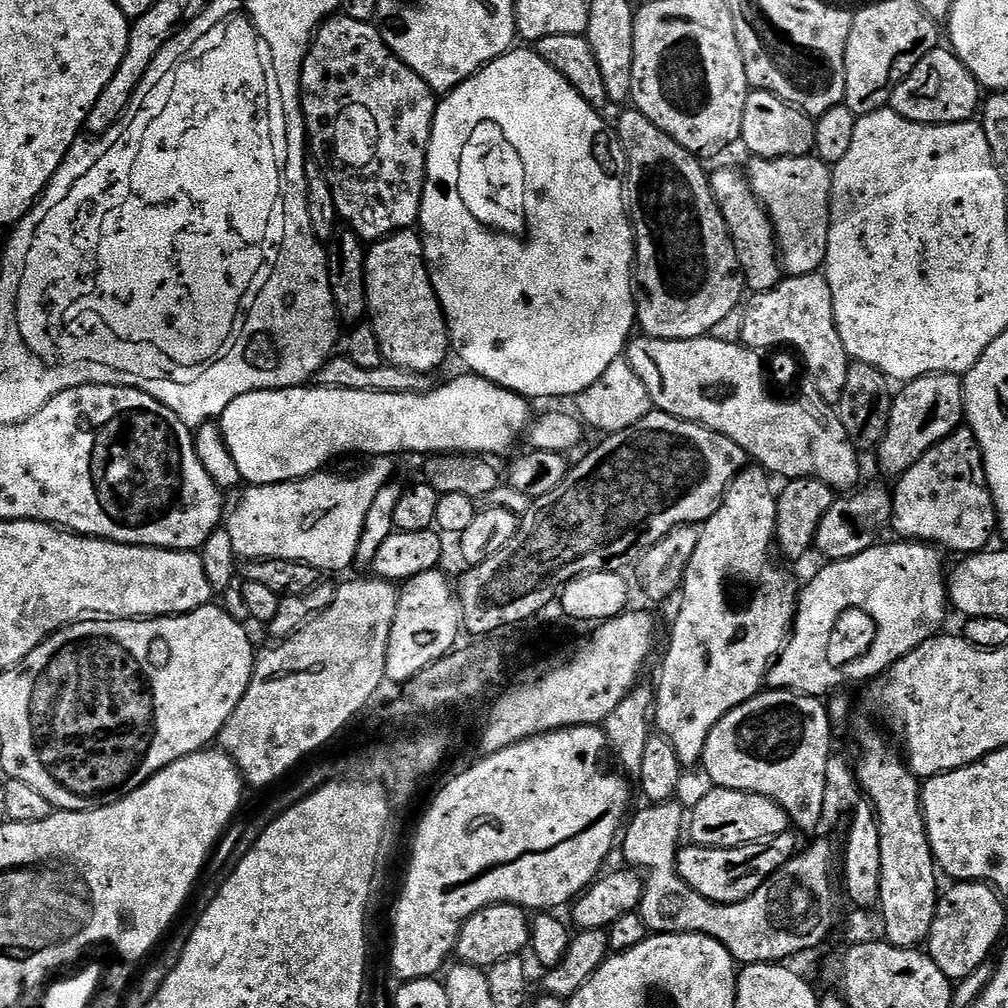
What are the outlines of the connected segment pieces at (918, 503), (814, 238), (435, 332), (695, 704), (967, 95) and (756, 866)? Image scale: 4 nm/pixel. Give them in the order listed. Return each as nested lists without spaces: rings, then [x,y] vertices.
[[[961,426],[949,434],[944,440],[938,442],[919,458],[914,466],[898,476],[895,481],[896,488],[891,489],[892,519],[890,528],[897,532],[897,537],[908,542],[923,542],[931,544],[949,553],[971,554],[983,552],[994,540],[994,533],[998,528],[996,508],[992,504],[992,495],[984,478],[982,457],[976,436],[971,428]]]
[[[815,154],[777,160],[752,158],[749,161],[746,179],[772,219],[783,271],[788,276],[820,272],[830,238],[832,168]]]
[[[415,231],[394,232],[377,240],[364,257],[370,323],[387,363],[432,374],[450,356],[448,320],[424,262],[424,241]]]
[[[759,466],[745,467],[743,472],[738,473],[735,480],[728,487],[728,493],[724,495],[724,501],[720,503],[720,509],[711,518],[705,520],[699,529],[700,537],[698,538],[693,556],[689,560],[688,568],[684,571],[682,585],[682,595],[684,594],[684,597],[680,600],[680,609],[677,610],[676,621],[672,624],[672,641],[668,644],[668,653],[665,654],[664,665],[660,668],[660,681],[655,681],[654,684],[655,731],[659,735],[665,736],[670,742],[670,746],[674,746],[674,754],[678,754],[681,765],[684,766],[689,766],[688,764],[699,765],[703,761],[706,738],[710,738],[710,730],[721,718],[726,714],[730,714],[730,710],[742,706],[750,698],[760,695],[768,678],[769,667],[775,661],[776,657],[784,651],[784,645],[787,643],[788,637],[794,627],[798,584],[792,581],[791,574],[779,564],[781,561],[774,555],[776,501],[778,496],[774,488],[772,492],[771,482],[773,483],[769,473],[765,472]]]
[[[937,46],[910,70],[910,74],[892,92],[890,106],[902,118],[919,124],[966,124],[981,111],[982,89],[970,70],[944,46]]]
[[[789,830],[760,844],[743,844],[733,848],[711,848],[688,842],[677,851],[676,873],[686,886],[690,886],[690,890],[698,890],[702,898],[710,898],[710,902],[719,904],[737,904],[750,898],[762,882],[769,880],[779,868],[784,868],[786,862],[792,860],[798,851],[795,835],[795,831]]]

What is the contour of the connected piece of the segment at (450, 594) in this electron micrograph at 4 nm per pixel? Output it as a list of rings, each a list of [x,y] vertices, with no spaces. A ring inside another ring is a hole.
[[[439,567],[426,570],[422,574],[414,574],[414,578],[403,581],[398,610],[394,610],[394,626],[390,626],[390,642],[386,646],[385,677],[393,680],[397,686],[403,686],[413,680],[426,666],[438,662],[449,655],[457,647],[456,639],[462,633],[462,617],[460,615],[460,597],[457,589],[448,581],[448,576],[440,572]]]

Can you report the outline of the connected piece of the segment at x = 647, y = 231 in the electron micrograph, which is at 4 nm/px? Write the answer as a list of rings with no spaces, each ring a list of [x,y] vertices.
[[[634,106],[629,107],[629,112],[624,112],[614,120],[614,135],[620,142],[620,151],[622,153],[622,175],[624,178],[624,191],[626,193],[626,207],[628,210],[628,219],[632,222],[632,235],[636,238],[636,258],[634,261],[634,291],[636,293],[636,323],[639,331],[646,336],[653,336],[659,340],[693,340],[699,336],[706,336],[712,333],[715,324],[721,318],[726,318],[730,310],[741,307],[742,299],[740,295],[745,295],[746,285],[744,278],[740,274],[740,263],[734,250],[734,242],[728,233],[726,222],[722,218],[722,210],[718,210],[718,202],[712,193],[712,182],[709,173],[704,173],[704,168],[698,157],[678,146],[670,134],[658,130],[646,114],[642,114]]]

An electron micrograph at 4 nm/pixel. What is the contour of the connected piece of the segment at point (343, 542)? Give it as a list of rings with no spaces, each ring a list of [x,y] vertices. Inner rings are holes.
[[[368,468],[357,476],[331,476],[330,473],[331,471],[321,470],[316,475],[301,480],[267,485],[266,490],[248,490],[241,498],[240,505],[233,512],[231,509],[226,516],[226,530],[237,557],[245,561],[278,558],[306,562],[324,574],[340,572],[354,564],[358,542],[366,526],[366,514],[389,476],[382,468]]]

